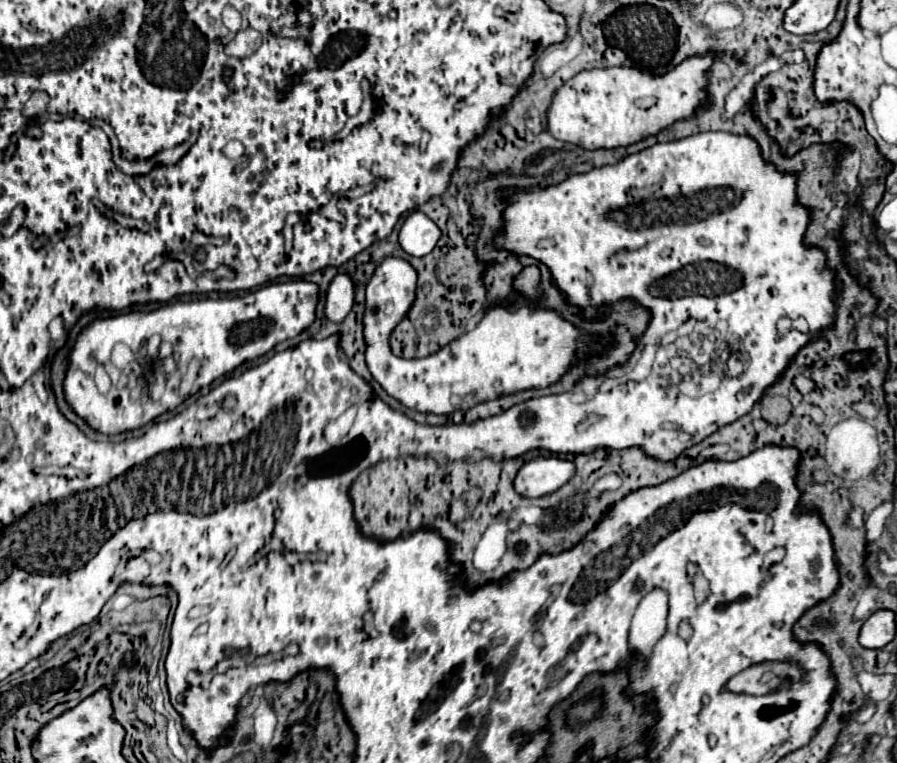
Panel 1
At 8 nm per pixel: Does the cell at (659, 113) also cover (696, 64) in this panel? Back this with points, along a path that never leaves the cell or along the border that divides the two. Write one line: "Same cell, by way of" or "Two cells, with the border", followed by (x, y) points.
Same cell, by way of (674, 93)

